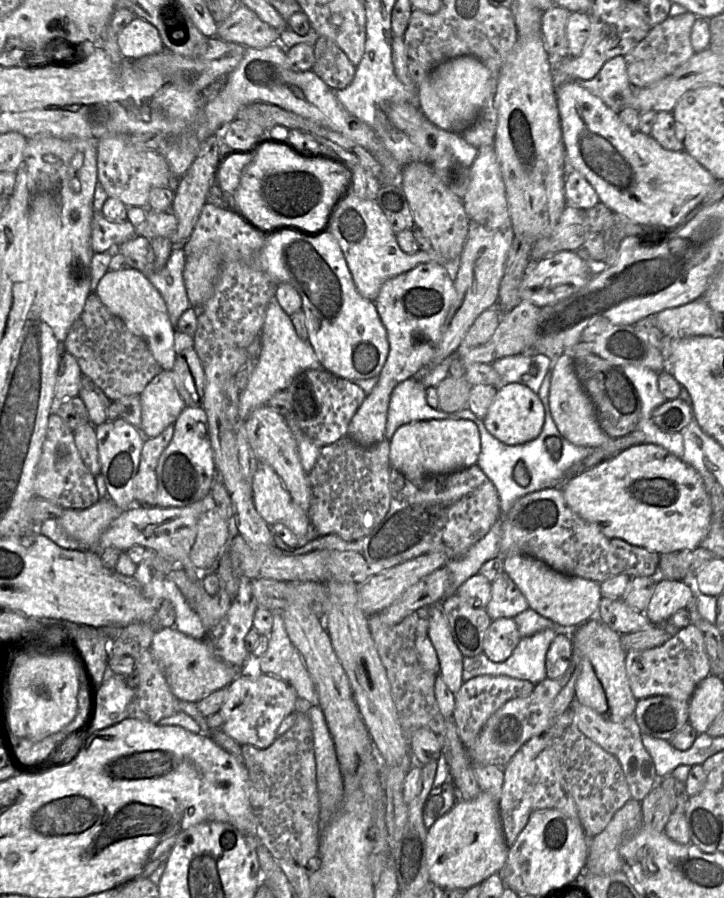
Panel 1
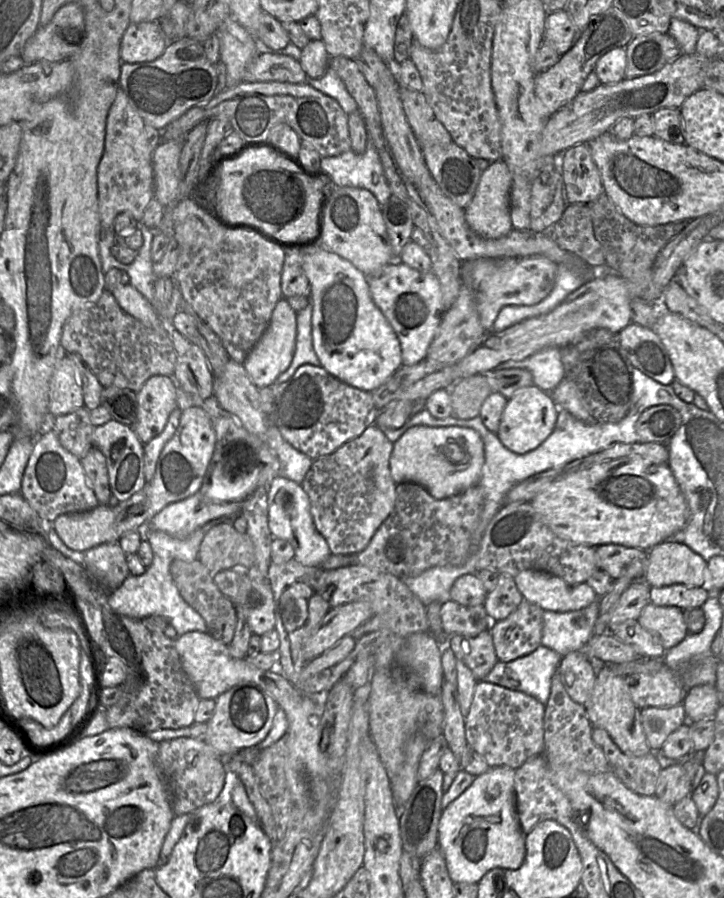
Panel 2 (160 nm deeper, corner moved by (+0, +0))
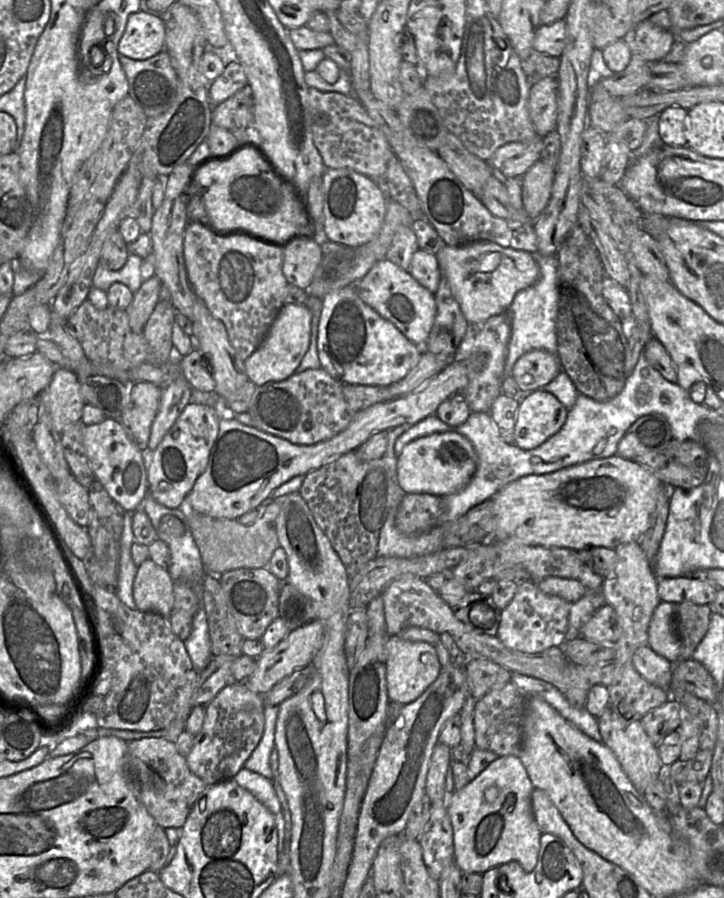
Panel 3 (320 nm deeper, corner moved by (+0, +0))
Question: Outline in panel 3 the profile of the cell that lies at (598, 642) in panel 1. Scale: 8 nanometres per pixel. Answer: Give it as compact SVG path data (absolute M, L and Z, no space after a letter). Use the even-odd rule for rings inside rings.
M610 704L605 708L602 715L597 718L597 721L602 743L613 752L635 789L643 794L645 789L661 775L662 763L657 745L649 739L641 720L625 719L617 711L614 711Z

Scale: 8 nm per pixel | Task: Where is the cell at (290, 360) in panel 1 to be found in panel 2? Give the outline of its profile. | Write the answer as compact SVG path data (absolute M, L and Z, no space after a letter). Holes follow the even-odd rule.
M309 300L307 306L297 312L297 335L294 355L291 364L277 377L274 385L279 385L289 380L301 365L320 366L320 361L312 344L312 311L313 307Z

